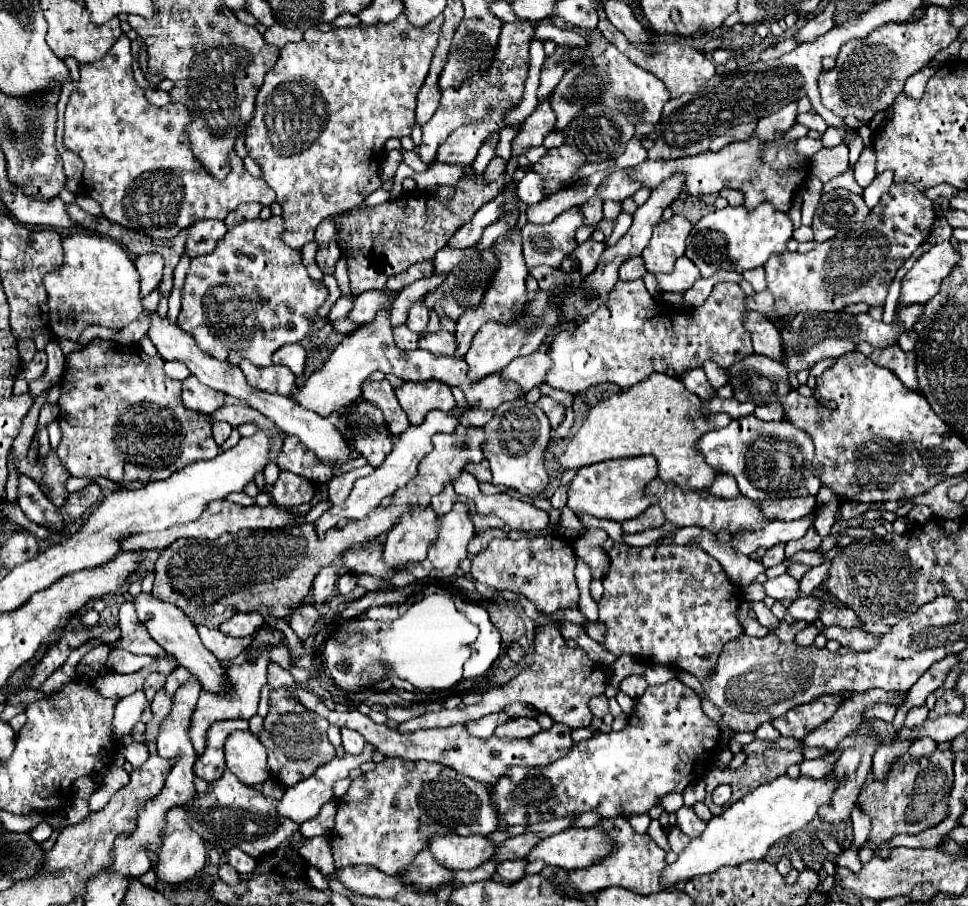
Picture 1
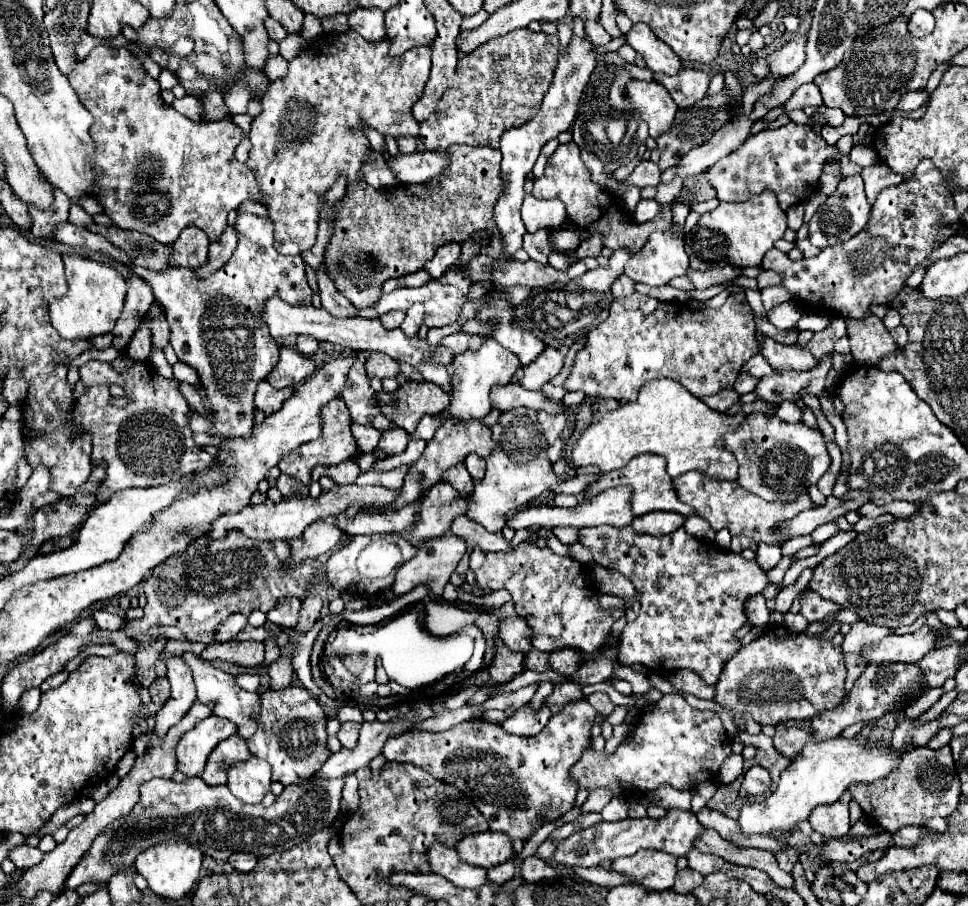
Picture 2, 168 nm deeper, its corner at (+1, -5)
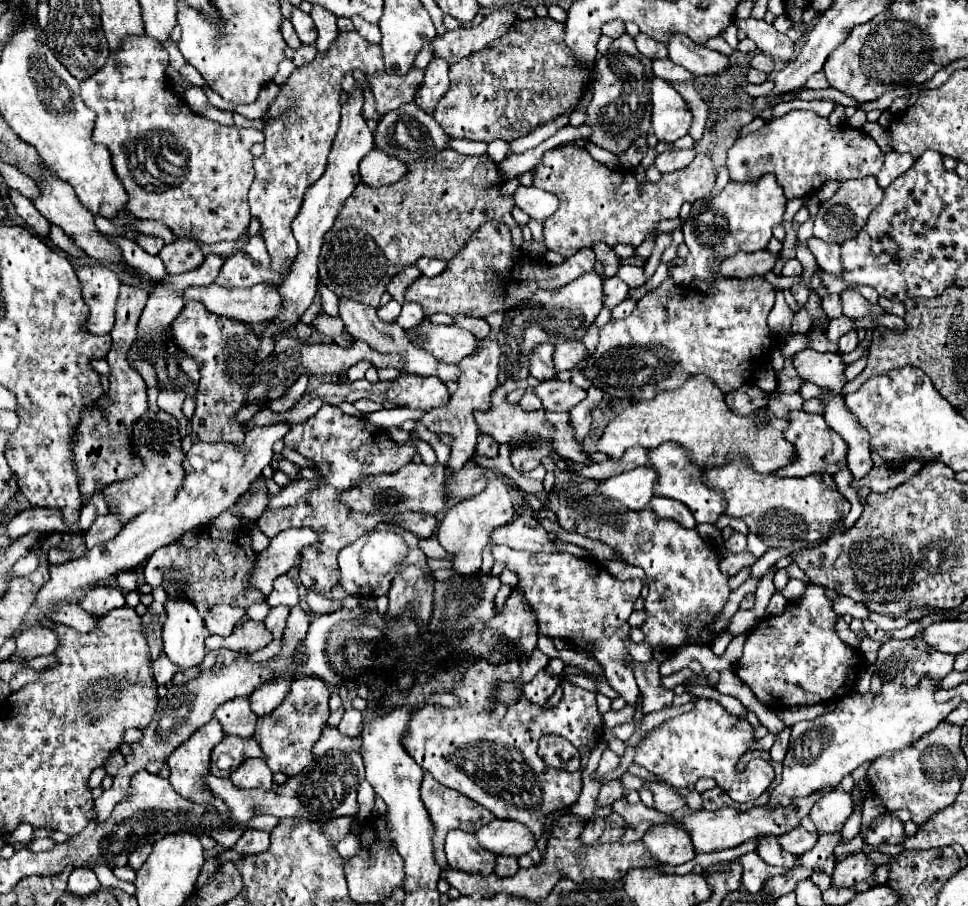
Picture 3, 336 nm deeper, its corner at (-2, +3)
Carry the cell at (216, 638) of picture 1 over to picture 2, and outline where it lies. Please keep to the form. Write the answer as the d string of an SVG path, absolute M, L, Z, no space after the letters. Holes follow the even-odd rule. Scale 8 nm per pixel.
M247 640L247 642L217 642L217 644L207 644L207 648L201 652L205 660L227 660L245 668L253 668L263 664L265 658L265 646L263 642Z

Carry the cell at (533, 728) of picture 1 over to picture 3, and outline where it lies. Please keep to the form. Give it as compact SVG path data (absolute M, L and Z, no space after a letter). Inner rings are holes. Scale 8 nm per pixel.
M542 670L530 682L526 682L522 686L522 690L532 704L544 706L544 702L554 694L558 684L560 684L560 676L552 676L552 674L548 674L548 670Z

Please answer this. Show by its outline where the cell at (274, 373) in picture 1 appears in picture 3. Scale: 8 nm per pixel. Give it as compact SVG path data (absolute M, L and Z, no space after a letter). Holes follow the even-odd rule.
M302 376L282 398L278 398L276 402L270 404L270 410L272 412L286 412L286 410L294 408L294 404L304 396L304 392L308 388L308 380L310 380L310 376Z

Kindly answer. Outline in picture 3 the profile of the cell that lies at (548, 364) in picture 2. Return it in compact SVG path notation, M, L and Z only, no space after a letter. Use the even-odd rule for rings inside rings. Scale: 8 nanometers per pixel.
M580 340L564 342L564 344L556 346L556 352L554 352L556 370L572 370L586 358L588 358L588 350Z

